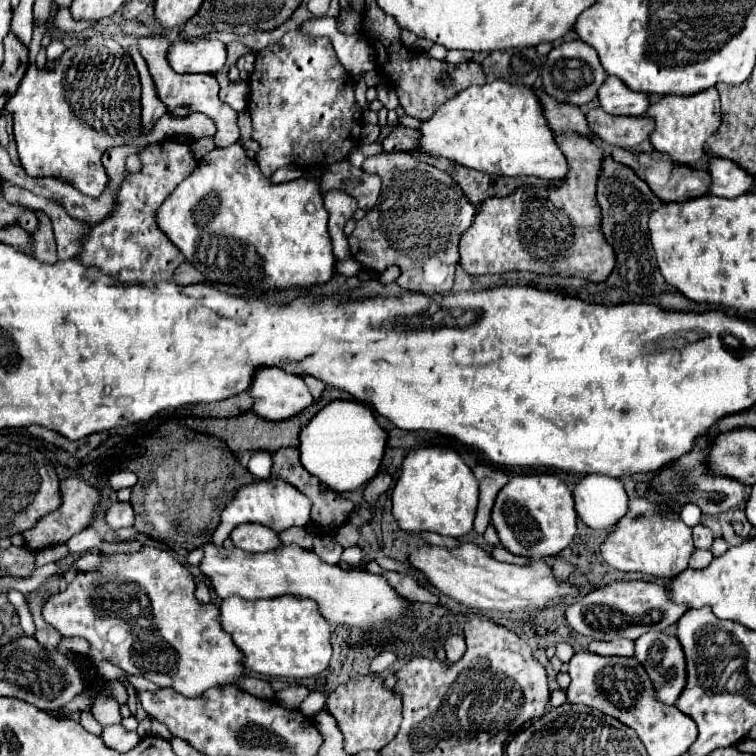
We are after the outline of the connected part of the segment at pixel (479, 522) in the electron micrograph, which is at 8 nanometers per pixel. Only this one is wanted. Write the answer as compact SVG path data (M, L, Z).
M476 466L474 476L480 482L480 504L478 504L478 512L476 512L476 520L474 520L474 530L478 534L482 534L490 524L496 494L508 482L508 476L490 466Z

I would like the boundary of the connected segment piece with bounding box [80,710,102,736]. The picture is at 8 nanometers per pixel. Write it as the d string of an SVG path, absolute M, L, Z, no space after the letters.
M86 710L86 712L80 714L80 724L82 724L88 732L92 732L92 734L96 734L96 736L102 732L102 726L94 720L94 716L92 716L90 710Z

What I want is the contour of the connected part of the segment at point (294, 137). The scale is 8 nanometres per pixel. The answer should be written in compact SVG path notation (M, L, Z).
M298 30L286 32L280 42L266 46L256 54L256 68L250 76L250 102L252 140L260 144L256 162L262 174L272 176L278 168L296 164L324 164L344 160L360 142L362 114L356 110L354 78L340 64L328 38L308 38Z

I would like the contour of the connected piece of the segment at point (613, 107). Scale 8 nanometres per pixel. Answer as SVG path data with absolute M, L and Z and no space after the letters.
M608 76L598 90L600 106L614 116L642 116L650 108L648 94L634 94L620 78Z

